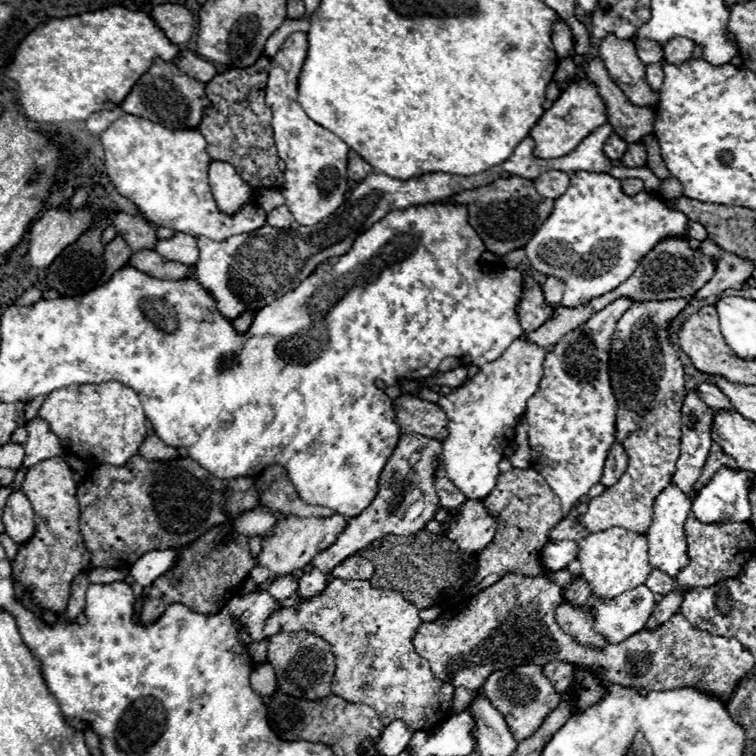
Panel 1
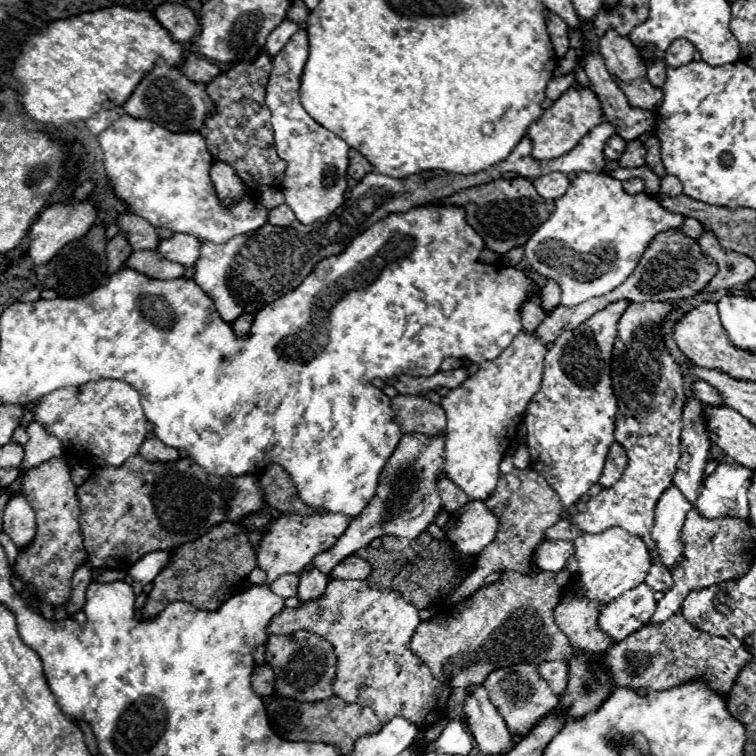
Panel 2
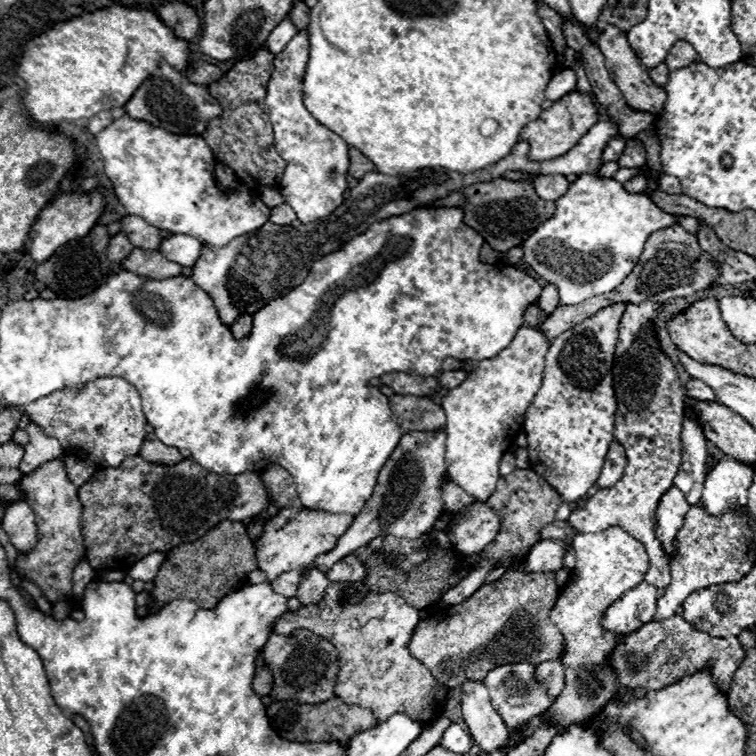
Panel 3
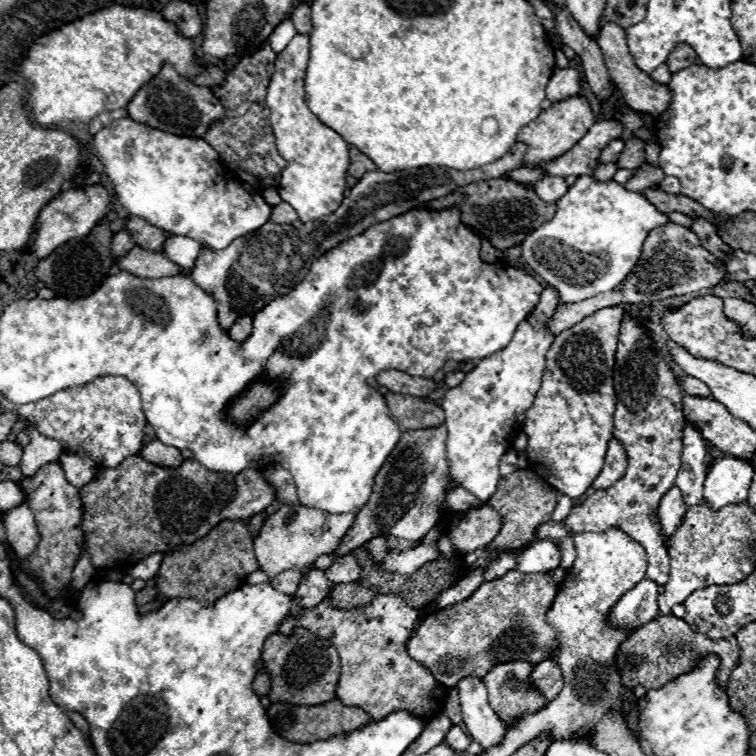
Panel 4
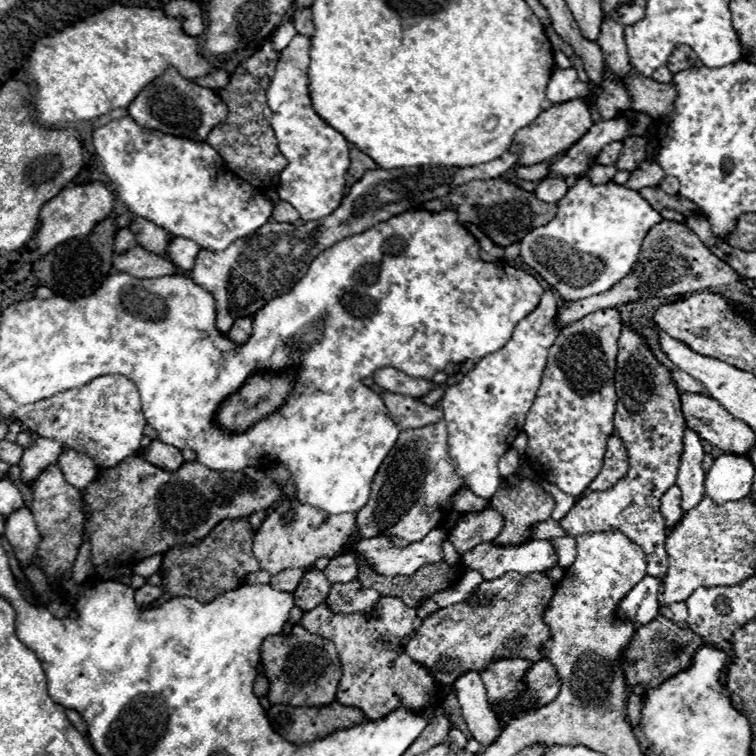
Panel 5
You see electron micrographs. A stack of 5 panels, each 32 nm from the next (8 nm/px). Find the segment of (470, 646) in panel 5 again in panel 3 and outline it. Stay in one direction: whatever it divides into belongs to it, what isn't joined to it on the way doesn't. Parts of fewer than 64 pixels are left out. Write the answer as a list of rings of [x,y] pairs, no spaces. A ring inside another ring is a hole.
[[[508,570],[498,582],[486,582],[478,588],[466,602],[440,608],[430,618],[420,620],[408,650],[448,688],[460,686],[464,680],[482,682],[492,668],[502,664],[530,662],[538,666],[544,660],[558,660],[564,642],[548,620],[556,598],[554,572]]]

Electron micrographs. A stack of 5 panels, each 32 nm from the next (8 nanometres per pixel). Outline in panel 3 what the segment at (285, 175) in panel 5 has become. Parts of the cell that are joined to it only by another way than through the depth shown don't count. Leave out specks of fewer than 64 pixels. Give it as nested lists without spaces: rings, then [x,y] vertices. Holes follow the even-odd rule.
[[[298,32],[288,44],[286,50],[276,54],[274,72],[268,82],[266,106],[270,110],[270,122],[274,128],[276,150],[282,158],[286,158],[288,166],[282,176],[282,198],[290,204],[302,224],[314,222],[320,216],[332,214],[344,202],[346,186],[346,170],[348,170],[348,144],[322,126],[314,116],[306,110],[302,102],[302,80],[308,64],[308,34]]]

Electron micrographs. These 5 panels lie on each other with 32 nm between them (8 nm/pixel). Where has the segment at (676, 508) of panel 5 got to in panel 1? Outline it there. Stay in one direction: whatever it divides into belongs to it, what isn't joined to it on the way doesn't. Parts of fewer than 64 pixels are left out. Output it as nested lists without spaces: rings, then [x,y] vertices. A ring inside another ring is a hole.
[[[670,484],[666,490],[662,490],[662,494],[658,494],[658,500],[654,502],[654,516],[652,516],[652,524],[648,530],[648,538],[650,538],[648,540],[650,542],[650,558],[648,560],[650,560],[652,568],[664,570],[672,578],[688,562],[686,540],[684,540],[684,522],[686,522],[690,508],[692,508],[692,502],[674,484]]]

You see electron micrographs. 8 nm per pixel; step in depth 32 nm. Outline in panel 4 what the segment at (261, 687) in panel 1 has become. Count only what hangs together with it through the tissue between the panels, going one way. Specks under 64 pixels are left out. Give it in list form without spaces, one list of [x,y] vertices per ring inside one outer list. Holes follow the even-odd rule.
[[[260,670],[260,672],[256,674],[256,678],[254,678],[252,688],[254,688],[254,692],[256,692],[258,696],[266,696],[266,694],[268,694],[268,688],[270,688],[270,676],[268,676],[264,670]]]

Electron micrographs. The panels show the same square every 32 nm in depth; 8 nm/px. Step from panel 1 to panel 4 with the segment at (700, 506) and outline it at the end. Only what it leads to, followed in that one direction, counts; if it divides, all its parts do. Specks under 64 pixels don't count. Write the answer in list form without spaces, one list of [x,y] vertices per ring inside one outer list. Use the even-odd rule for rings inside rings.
[[[724,456],[708,470],[704,482],[704,498],[712,508],[722,508],[732,502],[744,502],[754,478],[754,468],[748,460]]]

